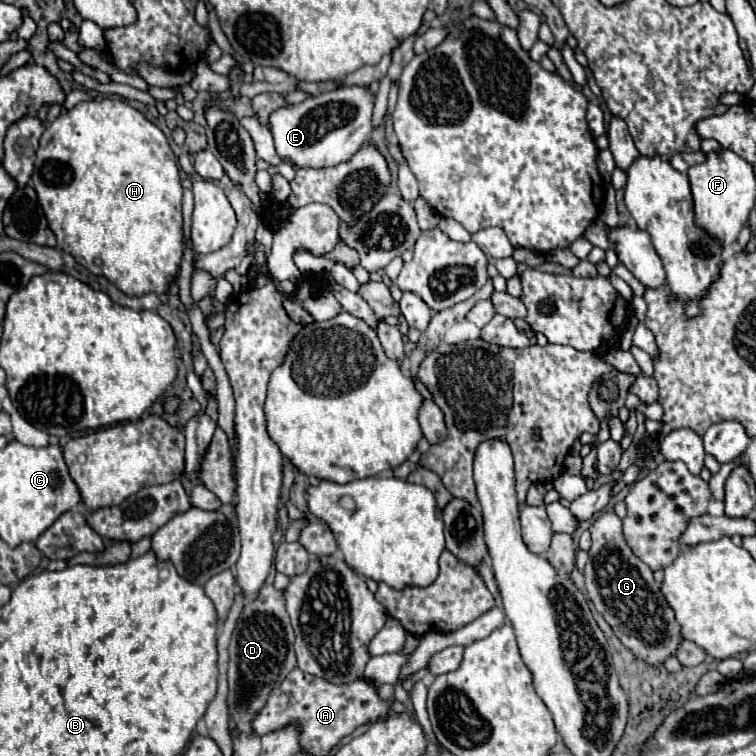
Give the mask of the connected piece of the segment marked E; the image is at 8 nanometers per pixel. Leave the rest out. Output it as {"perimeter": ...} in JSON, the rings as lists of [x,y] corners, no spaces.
{"perimeter":[[[362,86],[352,88],[338,88],[332,92],[324,92],[320,96],[306,98],[300,104],[288,104],[270,114],[270,132],[274,136],[274,148],[280,160],[288,160],[296,168],[330,168],[336,166],[336,162],[348,162],[368,140],[372,132],[372,108],[374,98],[372,94]]]}

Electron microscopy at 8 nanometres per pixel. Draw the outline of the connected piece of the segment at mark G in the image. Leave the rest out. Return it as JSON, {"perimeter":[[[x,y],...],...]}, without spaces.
{"perimeter":[[[614,510],[602,512],[592,524],[592,548],[588,550],[588,562],[584,568],[586,590],[596,610],[612,626],[616,636],[648,664],[662,664],[674,654],[682,640],[674,612],[662,598],[660,586],[652,576],[652,570],[632,552],[622,532],[622,518]]]}

